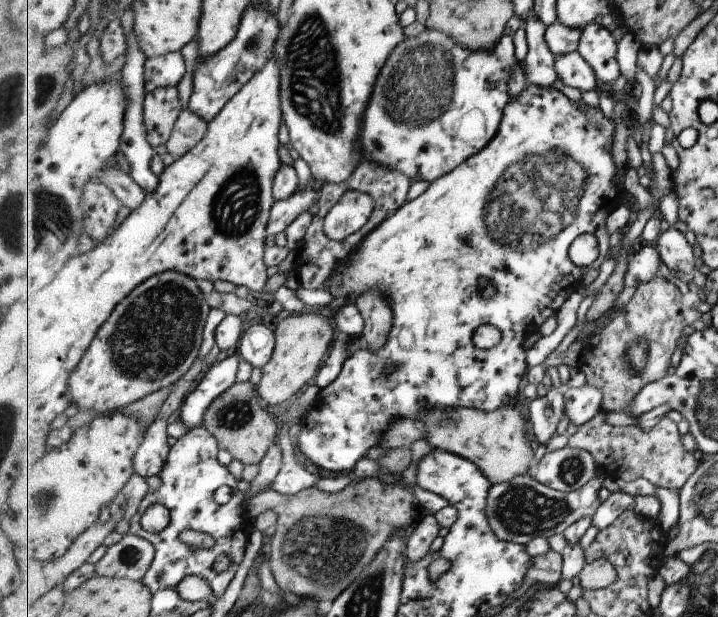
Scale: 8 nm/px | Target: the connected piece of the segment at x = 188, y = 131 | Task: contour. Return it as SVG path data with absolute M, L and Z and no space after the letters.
M187 108L177 119L176 128L166 144L167 151L174 157L182 157L199 144L208 131L208 123L202 116Z

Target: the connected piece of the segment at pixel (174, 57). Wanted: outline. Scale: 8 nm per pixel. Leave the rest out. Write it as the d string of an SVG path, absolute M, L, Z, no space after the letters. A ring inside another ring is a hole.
M179 52L147 59L144 65L147 92L164 86L177 85L187 72L185 58Z

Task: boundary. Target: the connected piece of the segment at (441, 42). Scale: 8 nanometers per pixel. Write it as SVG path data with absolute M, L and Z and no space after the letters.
M427 27L414 37L405 37L405 40L400 42L396 46L396 49L393 50L388 61L385 62L384 68L381 69L380 76L377 79L376 85L373 87L373 98L369 100L365 109L364 121L360 126L360 146L362 147L362 152L365 154L361 163L367 160L384 165L386 169L391 169L392 171L408 176L412 182L427 180L427 182L432 183L439 177L450 173L456 166L459 166L474 154L481 152L498 133L502 118L504 117L505 107L512 99L510 93L512 72L519 63L520 60L516 55L514 35L504 34L500 36L500 41L494 44L494 49L470 49L469 47L461 46L451 35Z

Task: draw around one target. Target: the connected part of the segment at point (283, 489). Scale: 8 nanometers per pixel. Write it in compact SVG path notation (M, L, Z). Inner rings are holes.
M291 428L281 430L281 438L278 443L282 446L284 463L282 469L273 480L271 489L276 490L283 496L295 496L303 490L313 488L324 476L314 469L304 467L296 460L295 444L291 442L291 434L294 432Z

